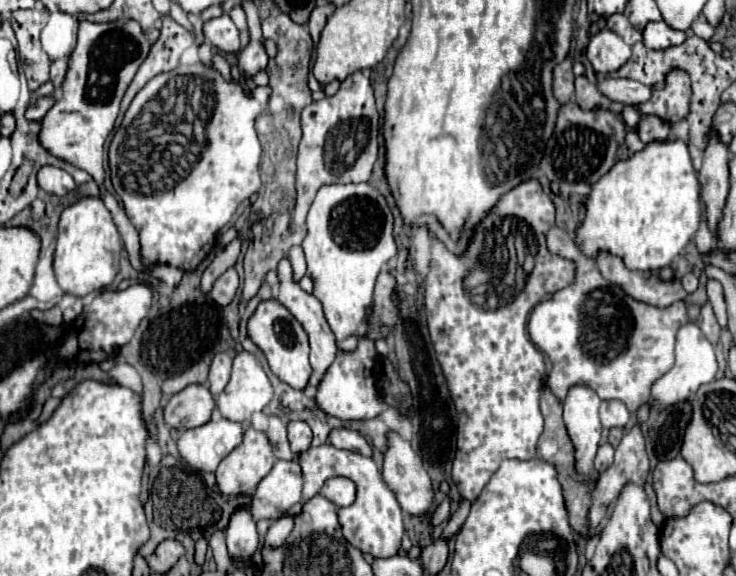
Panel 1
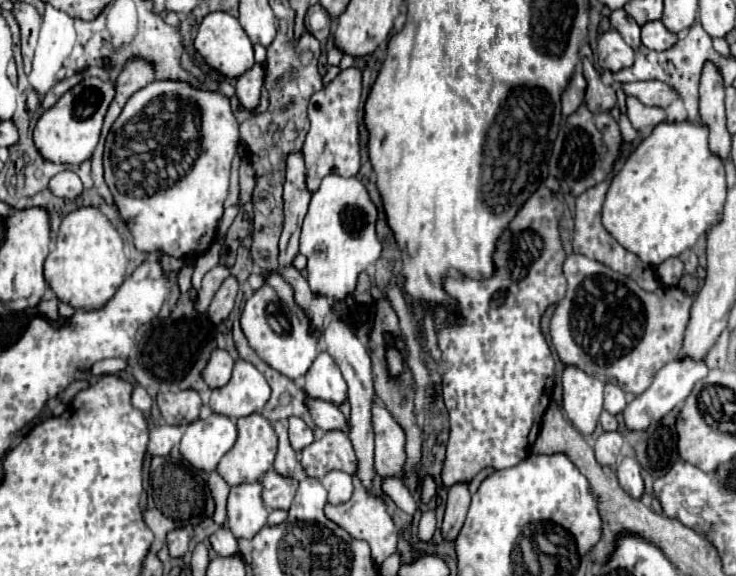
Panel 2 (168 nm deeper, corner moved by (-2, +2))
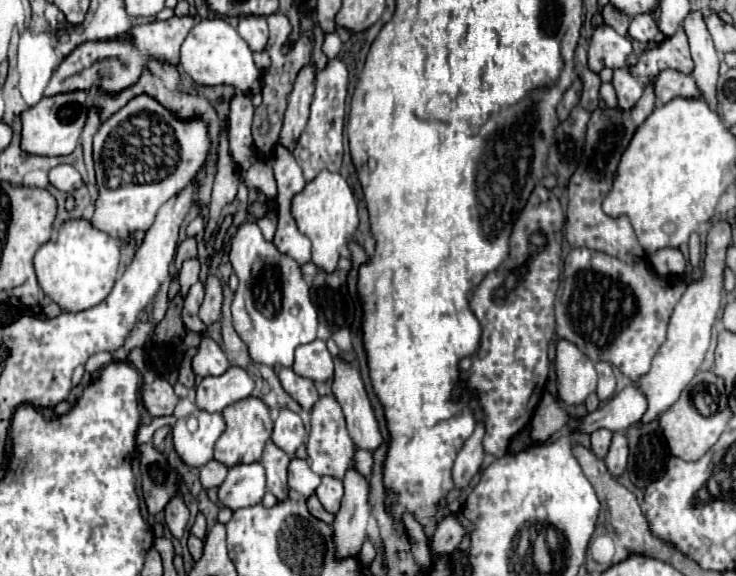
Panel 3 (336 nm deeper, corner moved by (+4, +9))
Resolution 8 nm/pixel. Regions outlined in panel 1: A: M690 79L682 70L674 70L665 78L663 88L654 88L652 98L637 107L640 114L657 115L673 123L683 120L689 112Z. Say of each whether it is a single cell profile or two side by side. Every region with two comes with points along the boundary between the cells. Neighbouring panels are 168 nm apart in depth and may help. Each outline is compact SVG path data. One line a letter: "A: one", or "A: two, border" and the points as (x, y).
A: one

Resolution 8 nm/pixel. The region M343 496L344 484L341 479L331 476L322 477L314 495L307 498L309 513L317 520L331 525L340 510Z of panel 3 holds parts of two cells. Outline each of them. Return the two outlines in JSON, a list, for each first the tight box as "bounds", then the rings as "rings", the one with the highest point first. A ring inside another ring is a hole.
[{"bounds":[314,476,344,515],"rings":[[[331,476],[322,477],[321,484],[315,489],[314,495],[326,512],[336,515],[340,510],[344,496],[344,484],[341,479]]]},{"bounds":[307,495,335,524],"rings":[[[312,495],[307,498],[307,506],[309,509],[309,513],[317,520],[326,522],[326,524],[333,523],[333,519],[335,519],[335,515],[331,514],[329,512],[326,512],[326,510],[323,508],[322,504],[320,504],[317,495]]]}]

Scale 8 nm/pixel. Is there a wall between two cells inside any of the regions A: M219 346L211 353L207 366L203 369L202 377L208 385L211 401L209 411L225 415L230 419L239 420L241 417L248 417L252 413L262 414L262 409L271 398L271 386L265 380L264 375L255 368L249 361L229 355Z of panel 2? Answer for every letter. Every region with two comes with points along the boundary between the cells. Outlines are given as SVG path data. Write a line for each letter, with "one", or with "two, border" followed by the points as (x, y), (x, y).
A: two, border (235, 357), (230, 379), (219, 388), (209, 391)

